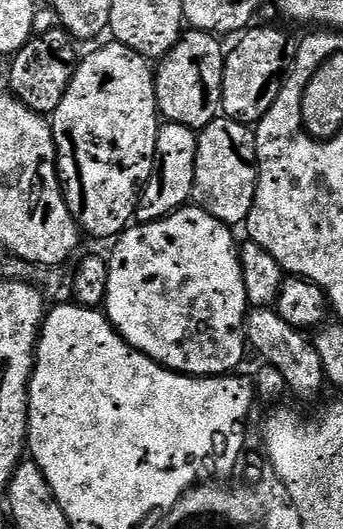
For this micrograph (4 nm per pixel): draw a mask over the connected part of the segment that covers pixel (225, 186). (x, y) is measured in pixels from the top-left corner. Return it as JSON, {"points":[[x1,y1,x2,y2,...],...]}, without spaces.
{"points":[[218,117,198,135,191,202,229,225,247,224,254,205,260,168,256,162,256,133,249,124]]}

